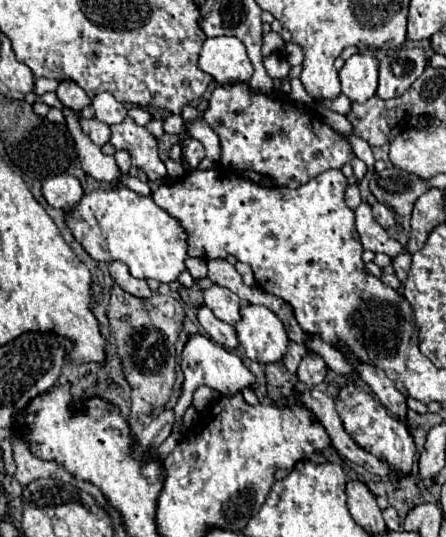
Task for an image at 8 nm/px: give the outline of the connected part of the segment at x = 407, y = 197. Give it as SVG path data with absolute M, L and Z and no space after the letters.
M385 168L371 176L371 192L379 202L395 212L397 224L409 232L409 220L415 200L429 190L429 184L419 176L403 172L399 168Z

